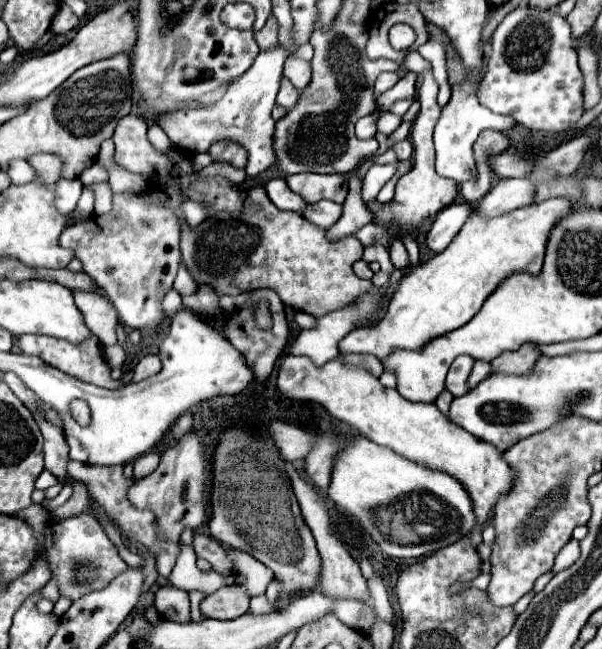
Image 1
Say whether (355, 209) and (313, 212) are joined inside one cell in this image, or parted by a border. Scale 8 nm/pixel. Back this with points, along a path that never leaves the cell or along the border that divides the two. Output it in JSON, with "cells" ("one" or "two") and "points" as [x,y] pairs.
{"cells":"two","points":[[328,230],[330,229],[330,227],[332,227],[332,225],[335,225],[337,222],[339,222],[340,217],[342,217],[343,204]]}

